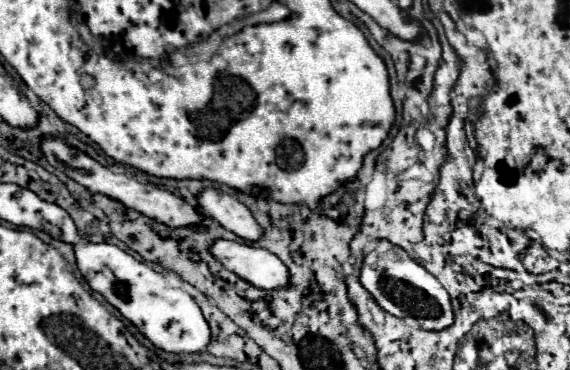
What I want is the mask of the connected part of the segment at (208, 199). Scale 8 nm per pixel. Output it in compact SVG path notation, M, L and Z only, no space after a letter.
M216 188L204 190L198 196L198 206L206 216L216 220L220 226L234 232L242 240L256 242L264 234L262 226L254 220L252 212L234 196L224 194L222 190Z

